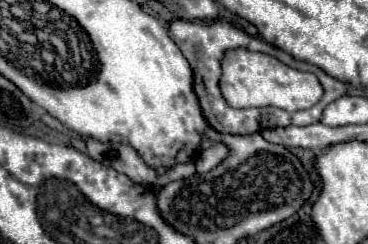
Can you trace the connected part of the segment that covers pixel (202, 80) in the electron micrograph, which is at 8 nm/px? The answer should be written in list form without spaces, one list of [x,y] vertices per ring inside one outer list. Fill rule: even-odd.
[[[172,19],[170,21],[170,27],[168,27],[174,43],[180,47],[180,51],[184,53],[184,57],[188,59],[190,63],[190,69],[194,71],[194,93],[198,95],[198,101],[200,101],[200,107],[202,107],[202,115],[206,117],[208,125],[214,127],[216,131],[220,133],[236,133],[236,135],[250,135],[250,133],[258,133],[262,129],[272,129],[274,125],[280,125],[280,127],[286,127],[290,125],[312,125],[312,123],[318,123],[322,119],[322,111],[326,105],[330,105],[330,101],[346,95],[352,87],[344,81],[338,81],[334,77],[330,77],[328,73],[324,73],[322,69],[318,69],[316,65],[310,65],[306,61],[296,61],[294,57],[290,57],[288,53],[284,53],[282,49],[258,39],[258,37],[250,37],[248,33],[244,33],[242,29],[236,29],[232,23],[228,21],[222,21],[222,19],[216,19],[212,23],[202,23],[202,21],[186,21],[186,19]],[[232,47],[246,47],[246,49],[252,49],[252,51],[262,51],[262,53],[268,53],[268,55],[274,55],[278,61],[294,67],[294,69],[300,69],[300,71],[310,71],[314,73],[322,87],[324,87],[324,97],[318,105],[314,105],[312,109],[306,109],[306,111],[296,111],[290,113],[284,111],[284,109],[276,109],[276,107],[262,107],[262,109],[232,109],[226,105],[226,101],[222,99],[220,95],[220,89],[218,89],[218,79],[220,79],[220,59],[222,59],[222,53],[226,49],[232,49]]]

